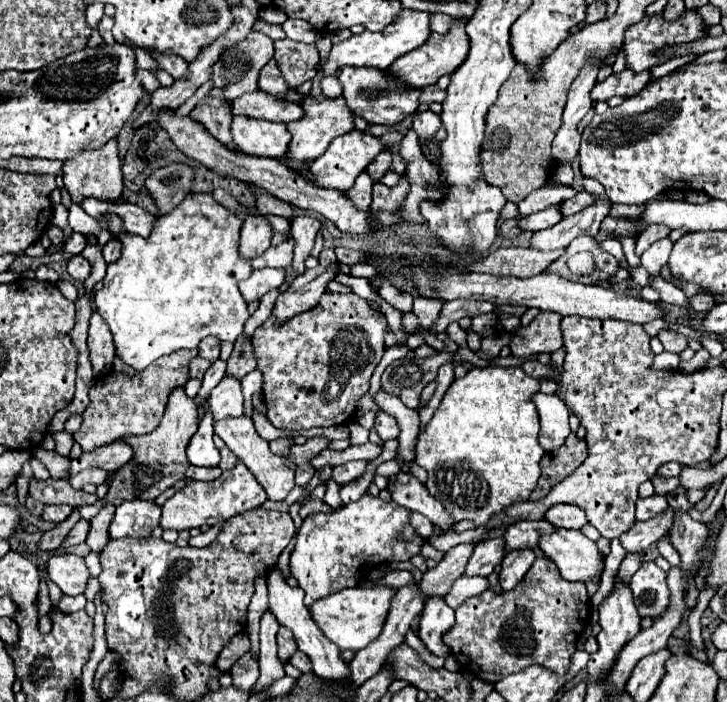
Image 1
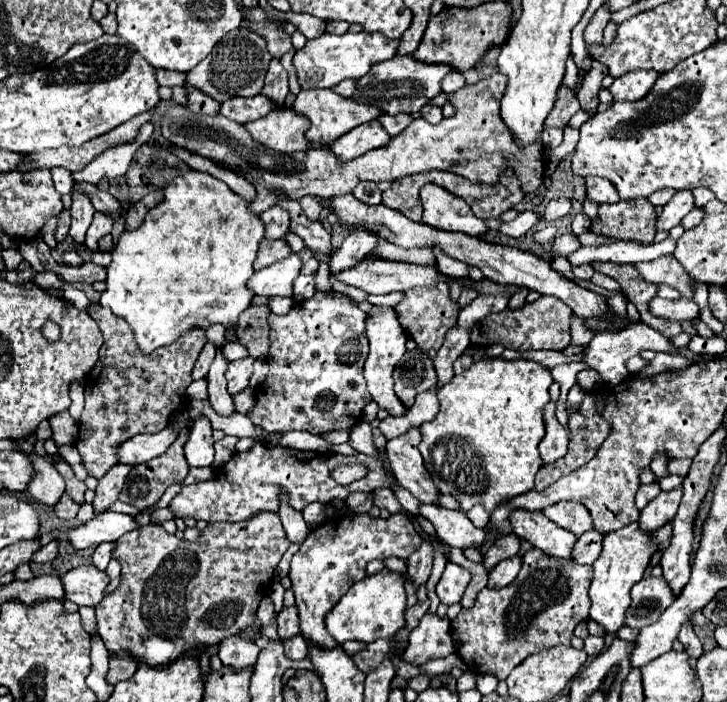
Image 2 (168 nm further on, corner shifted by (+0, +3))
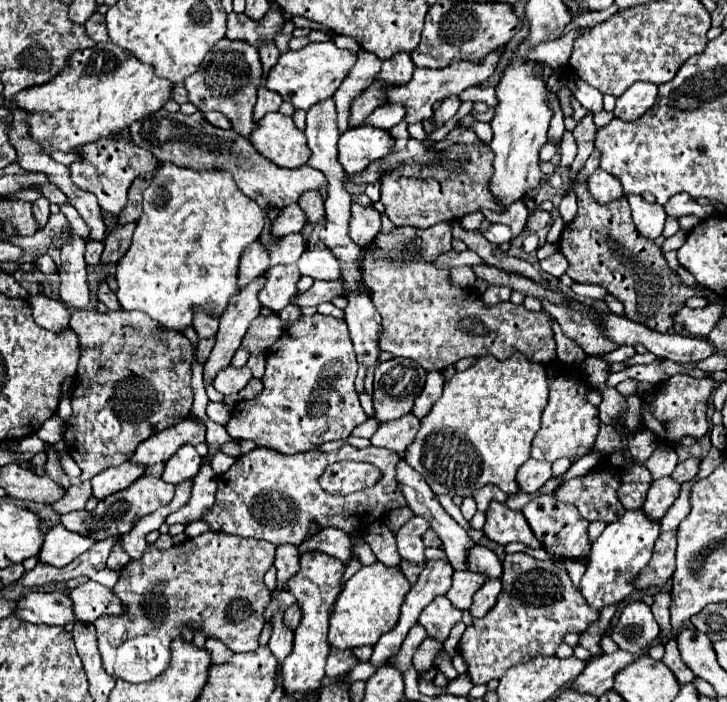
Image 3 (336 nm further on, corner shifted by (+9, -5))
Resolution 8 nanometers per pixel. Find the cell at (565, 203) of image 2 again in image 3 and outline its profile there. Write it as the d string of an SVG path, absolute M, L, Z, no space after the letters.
M535 210L529 220L527 220L527 230L529 232L539 232L551 222L551 214L547 210Z

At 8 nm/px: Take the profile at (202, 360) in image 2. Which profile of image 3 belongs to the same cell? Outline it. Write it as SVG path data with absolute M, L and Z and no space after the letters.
M209 338L209 340L199 340L199 346L197 346L197 362L199 364L205 364L209 354L211 354L211 348L213 348L213 342L215 338Z

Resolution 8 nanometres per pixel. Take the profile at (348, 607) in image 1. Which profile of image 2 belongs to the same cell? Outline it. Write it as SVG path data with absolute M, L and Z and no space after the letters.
M388 568L366 576L356 582L340 602L326 616L326 628L336 638L338 644L346 640L374 642L378 638L390 638L404 626L404 610L406 610L406 592L404 592L404 576L400 572L392 572Z

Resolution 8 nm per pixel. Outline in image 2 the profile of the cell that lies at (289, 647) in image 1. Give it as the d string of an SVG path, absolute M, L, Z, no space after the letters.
M296 606L284 608L278 614L278 634L280 634L280 638L288 640L288 638L296 636L298 632L300 632L300 628L298 628L298 608Z

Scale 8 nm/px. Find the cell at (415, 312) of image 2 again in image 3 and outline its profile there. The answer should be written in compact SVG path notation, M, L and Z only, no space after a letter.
M441 222L437 226L425 230L413 230L411 226L401 226L393 234L379 234L371 246L381 246L381 262L369 262L365 266L365 282L373 286L371 300L383 318L383 334L381 334L381 350L387 350L395 356L403 356L419 362L425 370L443 370L449 364L455 364L461 358L469 356L495 356L497 360L507 360L513 354L525 354L531 362L551 364L557 358L555 352L555 336L553 322L555 318L547 310L531 312L525 306L515 306L511 302L501 302L497 306L485 306L479 294L467 294L467 288L455 288L447 280L449 270L437 270L429 266L437 254L451 250L451 230L449 222Z

